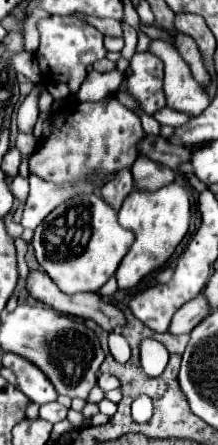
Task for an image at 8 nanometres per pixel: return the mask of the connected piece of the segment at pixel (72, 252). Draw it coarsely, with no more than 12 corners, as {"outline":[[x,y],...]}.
{"outline":[[95,193],[35,229],[43,271],[67,293],[99,291],[135,237]]}

